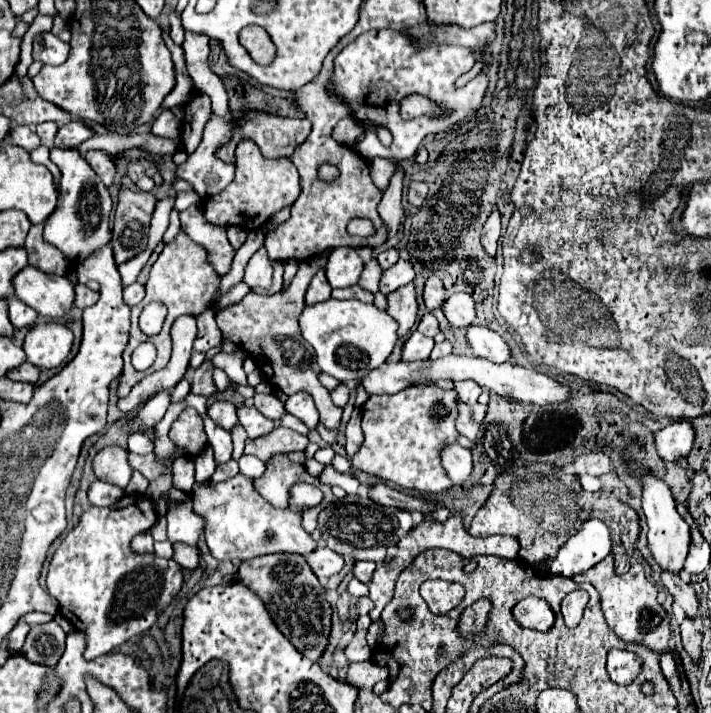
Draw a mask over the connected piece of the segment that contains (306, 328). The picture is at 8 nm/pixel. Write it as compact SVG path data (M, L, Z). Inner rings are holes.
M327 300L305 306L299 318L303 338L315 348L319 368L337 380L361 380L365 372L381 366L397 340L397 322L387 314L359 300Z

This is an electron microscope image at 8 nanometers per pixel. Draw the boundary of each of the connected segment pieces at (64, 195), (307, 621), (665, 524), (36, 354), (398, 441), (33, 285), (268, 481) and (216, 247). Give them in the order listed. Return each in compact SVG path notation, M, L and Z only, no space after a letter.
M51 146L51 162L55 162L61 170L61 196L55 212L49 216L49 220L45 220L43 238L65 252L73 264L79 264L85 260L85 256L111 242L109 214L113 202L107 186L75 148Z
M297 554L259 556L257 560L241 562L239 580L265 600L265 606L283 636L311 662L319 662L329 644L331 606L325 598L325 588L319 584L305 558Z
M623 452L621 454L623 462L625 462L625 468L631 476L635 476L639 482L641 482L641 506L643 506L643 512L645 512L645 518L647 518L647 526L649 526L649 550L653 552L653 558L659 562L659 566L663 570L671 570L671 572L681 572L683 568L683 562L685 562L685 556L689 552L689 526L687 522L679 516L677 508L675 508L675 500L673 500L673 494L671 494L671 488L659 480L651 468L645 468L645 466L639 466L637 462L633 462L631 454L629 452Z
M57 322L37 324L27 332L23 350L27 354L27 362L37 368L57 368L61 366L73 346L73 332Z
M409 386L391 396L371 396L363 404L363 444L351 458L355 470L373 474L385 482L393 482L401 488L411 488L419 492L445 492L453 486L445 468L441 466L439 452L457 442L459 432L455 430L457 420L457 392L443 390L437 386Z
M25 266L13 280L13 286L17 288L15 296L19 300L23 300L27 306L31 306L35 312L39 312L41 316L47 318L61 318L65 316L71 308L73 308L73 300L75 300L75 292L73 292L73 282L65 276L55 276L55 274L45 274L39 268L33 266Z
M275 454L265 462L265 472L261 478L253 480L253 486L273 506L285 508L289 500L289 484L293 484L295 480L309 482L315 486L319 484L319 480L313 480L313 476L305 472L305 466L291 462L287 454Z
M191 206L180 213L181 229L189 234L191 240L207 248L209 262L221 276L231 270L231 262L235 256L233 246L227 240L226 229L207 222L201 206Z

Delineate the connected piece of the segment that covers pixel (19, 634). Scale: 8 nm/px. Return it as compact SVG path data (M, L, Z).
M23 620L17 622L15 628L13 628L13 632L9 632L9 644L7 644L7 650L9 650L9 652L19 652L21 646L23 646L23 642L25 642L27 632L29 632L29 626L27 626Z

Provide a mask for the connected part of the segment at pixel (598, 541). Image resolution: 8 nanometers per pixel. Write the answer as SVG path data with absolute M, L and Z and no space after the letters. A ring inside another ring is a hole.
M591 518L583 524L581 532L571 536L561 546L557 556L545 564L545 572L573 578L593 568L609 552L611 552L609 528L601 520Z

